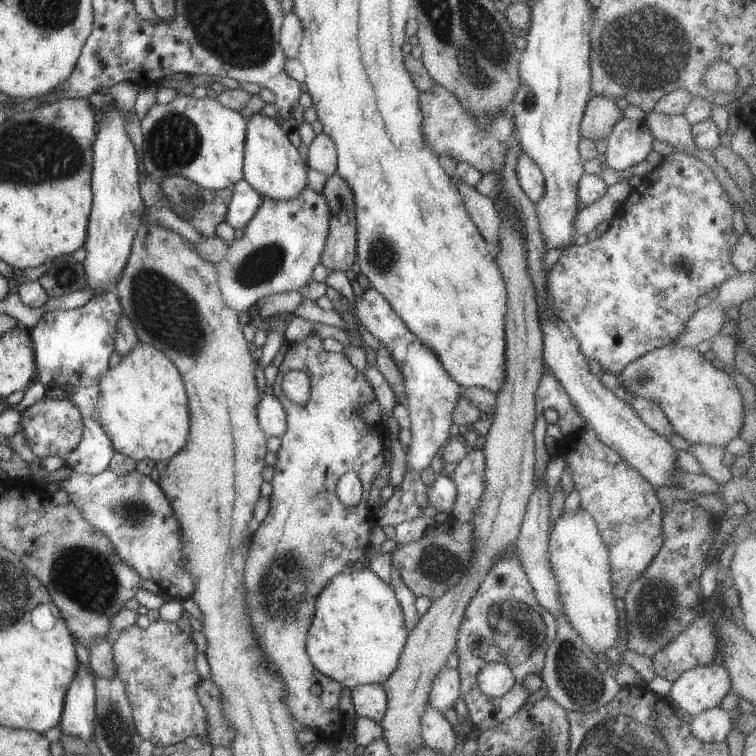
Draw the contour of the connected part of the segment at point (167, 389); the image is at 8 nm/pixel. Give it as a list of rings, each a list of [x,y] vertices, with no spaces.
[[[138,342],[132,352],[128,352],[114,368],[109,368],[108,374],[100,380],[100,396],[103,402],[100,424],[116,452],[121,452],[137,462],[148,458],[157,463],[170,460],[188,442],[190,412],[182,378],[174,364],[149,344]]]

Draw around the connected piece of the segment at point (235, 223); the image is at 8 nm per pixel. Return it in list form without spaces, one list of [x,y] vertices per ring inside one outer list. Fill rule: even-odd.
[[[246,179],[239,180],[232,187],[233,194],[224,220],[236,230],[244,230],[248,221],[262,204],[262,196],[252,188]]]

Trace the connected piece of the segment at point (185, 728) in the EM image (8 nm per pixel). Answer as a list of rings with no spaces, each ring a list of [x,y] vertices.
[[[160,618],[151,622],[148,628],[128,626],[120,634],[113,636],[112,644],[118,678],[124,682],[135,727],[144,741],[150,741],[154,746],[166,747],[190,736],[208,737],[207,712],[197,693],[197,682],[201,678],[200,672],[196,670],[197,649],[190,635],[182,631],[177,623]]]

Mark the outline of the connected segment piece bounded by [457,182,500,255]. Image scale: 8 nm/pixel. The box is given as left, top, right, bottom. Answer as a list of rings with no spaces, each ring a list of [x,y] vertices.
[[[464,182],[457,184],[462,192],[466,210],[470,214],[474,224],[479,228],[486,244],[489,244],[490,250],[495,254],[500,254],[500,218],[495,205],[493,196],[482,196],[474,186],[468,186]]]

